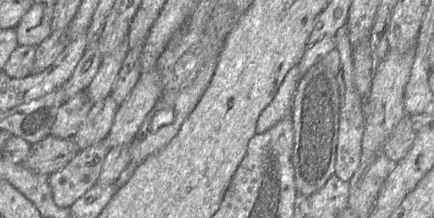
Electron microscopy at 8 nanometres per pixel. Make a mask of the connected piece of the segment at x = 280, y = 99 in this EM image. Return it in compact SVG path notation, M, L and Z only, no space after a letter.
M295 65L285 75L272 102L260 113L256 122L255 135L266 132L290 115L292 117L293 99L299 79L300 71Z

